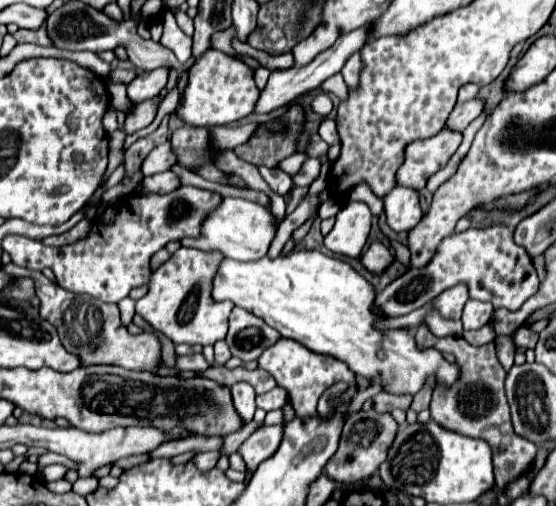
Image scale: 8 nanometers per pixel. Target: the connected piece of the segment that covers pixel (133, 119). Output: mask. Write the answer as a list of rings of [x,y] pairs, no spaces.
[[[153,98],[153,100],[145,100],[145,102],[137,104],[135,110],[133,110],[131,114],[127,114],[125,124],[123,124],[119,130],[123,130],[123,132],[129,136],[129,134],[135,134],[135,132],[139,132],[141,128],[149,126],[149,124],[153,122],[155,114],[157,114],[157,102],[159,102],[159,100]]]

